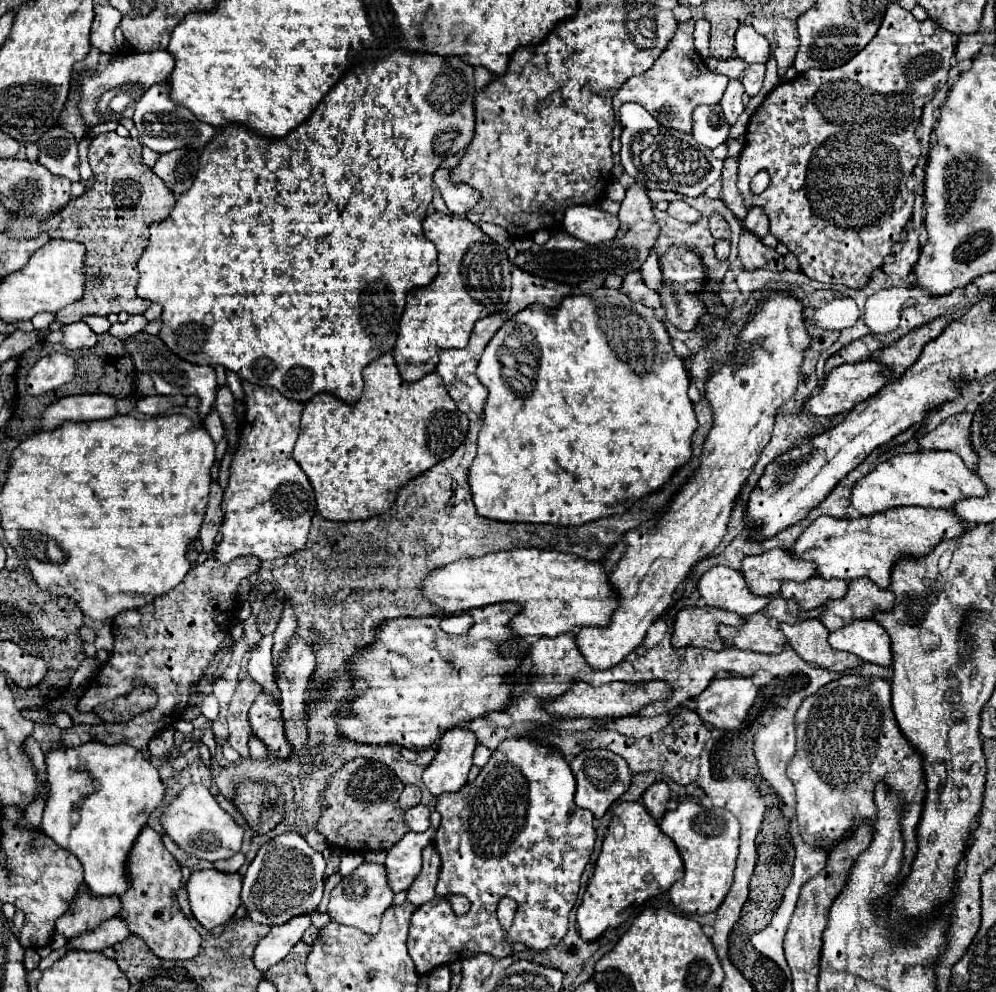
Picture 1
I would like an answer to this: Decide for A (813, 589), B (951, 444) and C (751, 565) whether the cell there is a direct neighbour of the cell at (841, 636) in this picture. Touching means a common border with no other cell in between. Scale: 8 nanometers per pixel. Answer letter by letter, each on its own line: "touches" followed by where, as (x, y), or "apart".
A: apart
B: apart
C: apart

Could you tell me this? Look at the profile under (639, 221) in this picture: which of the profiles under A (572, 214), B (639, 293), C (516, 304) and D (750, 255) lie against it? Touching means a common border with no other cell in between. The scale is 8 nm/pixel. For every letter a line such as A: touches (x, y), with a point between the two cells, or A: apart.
A: touches (598, 243)
B: touches (629, 272)
C: touches (538, 275)
D: apart

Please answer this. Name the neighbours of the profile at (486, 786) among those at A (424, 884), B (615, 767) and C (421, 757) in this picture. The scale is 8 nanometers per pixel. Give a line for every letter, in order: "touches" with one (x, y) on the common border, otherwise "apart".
A: touches (438, 875)
B: touches (575, 792)
C: apart

